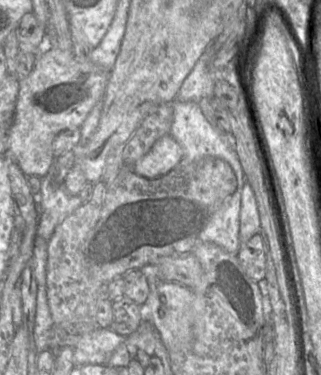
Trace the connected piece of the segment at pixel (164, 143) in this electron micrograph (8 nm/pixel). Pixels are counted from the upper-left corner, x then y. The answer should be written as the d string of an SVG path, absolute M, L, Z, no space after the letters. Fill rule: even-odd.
M170 135L160 138L132 170L146 179L156 179L172 171L184 158L180 144Z

